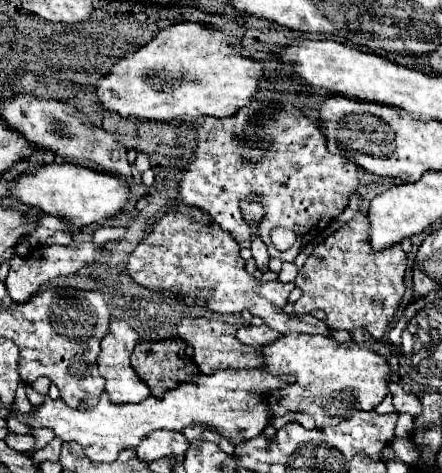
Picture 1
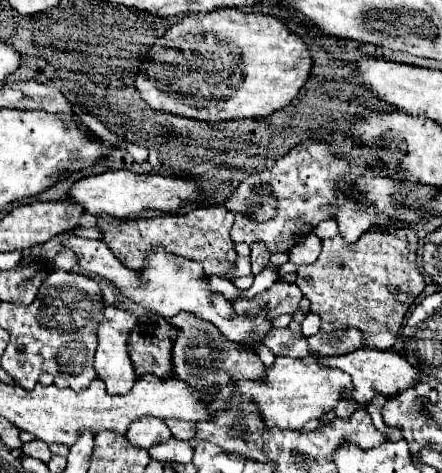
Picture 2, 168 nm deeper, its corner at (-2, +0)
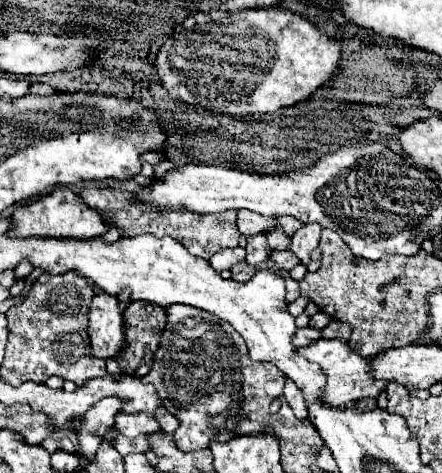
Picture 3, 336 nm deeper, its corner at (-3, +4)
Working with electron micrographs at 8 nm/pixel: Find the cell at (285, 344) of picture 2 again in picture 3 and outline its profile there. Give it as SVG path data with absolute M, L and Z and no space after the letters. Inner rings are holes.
M311 326L309 328L299 328L297 334L293 336L293 344L295 344L295 348L303 348L303 346L313 344L319 338L321 338L321 330L311 328Z

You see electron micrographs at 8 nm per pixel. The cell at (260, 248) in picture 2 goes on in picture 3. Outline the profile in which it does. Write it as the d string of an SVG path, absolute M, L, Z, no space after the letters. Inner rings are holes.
M249 236L245 250L247 250L247 262L251 266L257 266L257 264L265 262L271 254L271 248L269 248L265 236Z

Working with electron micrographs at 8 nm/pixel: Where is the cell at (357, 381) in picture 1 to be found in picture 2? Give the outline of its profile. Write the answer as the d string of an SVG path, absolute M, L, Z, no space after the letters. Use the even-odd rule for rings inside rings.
M358 348L354 352L348 354L338 354L338 356L322 356L322 354L314 354L316 360L322 366L328 368L338 368L344 370L352 376L354 380L354 390L348 390L340 396L340 400L354 400L356 402L356 410L364 410L370 400L378 394L382 396L396 396L400 392L404 392L406 388L414 386L420 380L420 374L416 368L412 368L400 354L392 352L392 350L376 350L376 348Z

